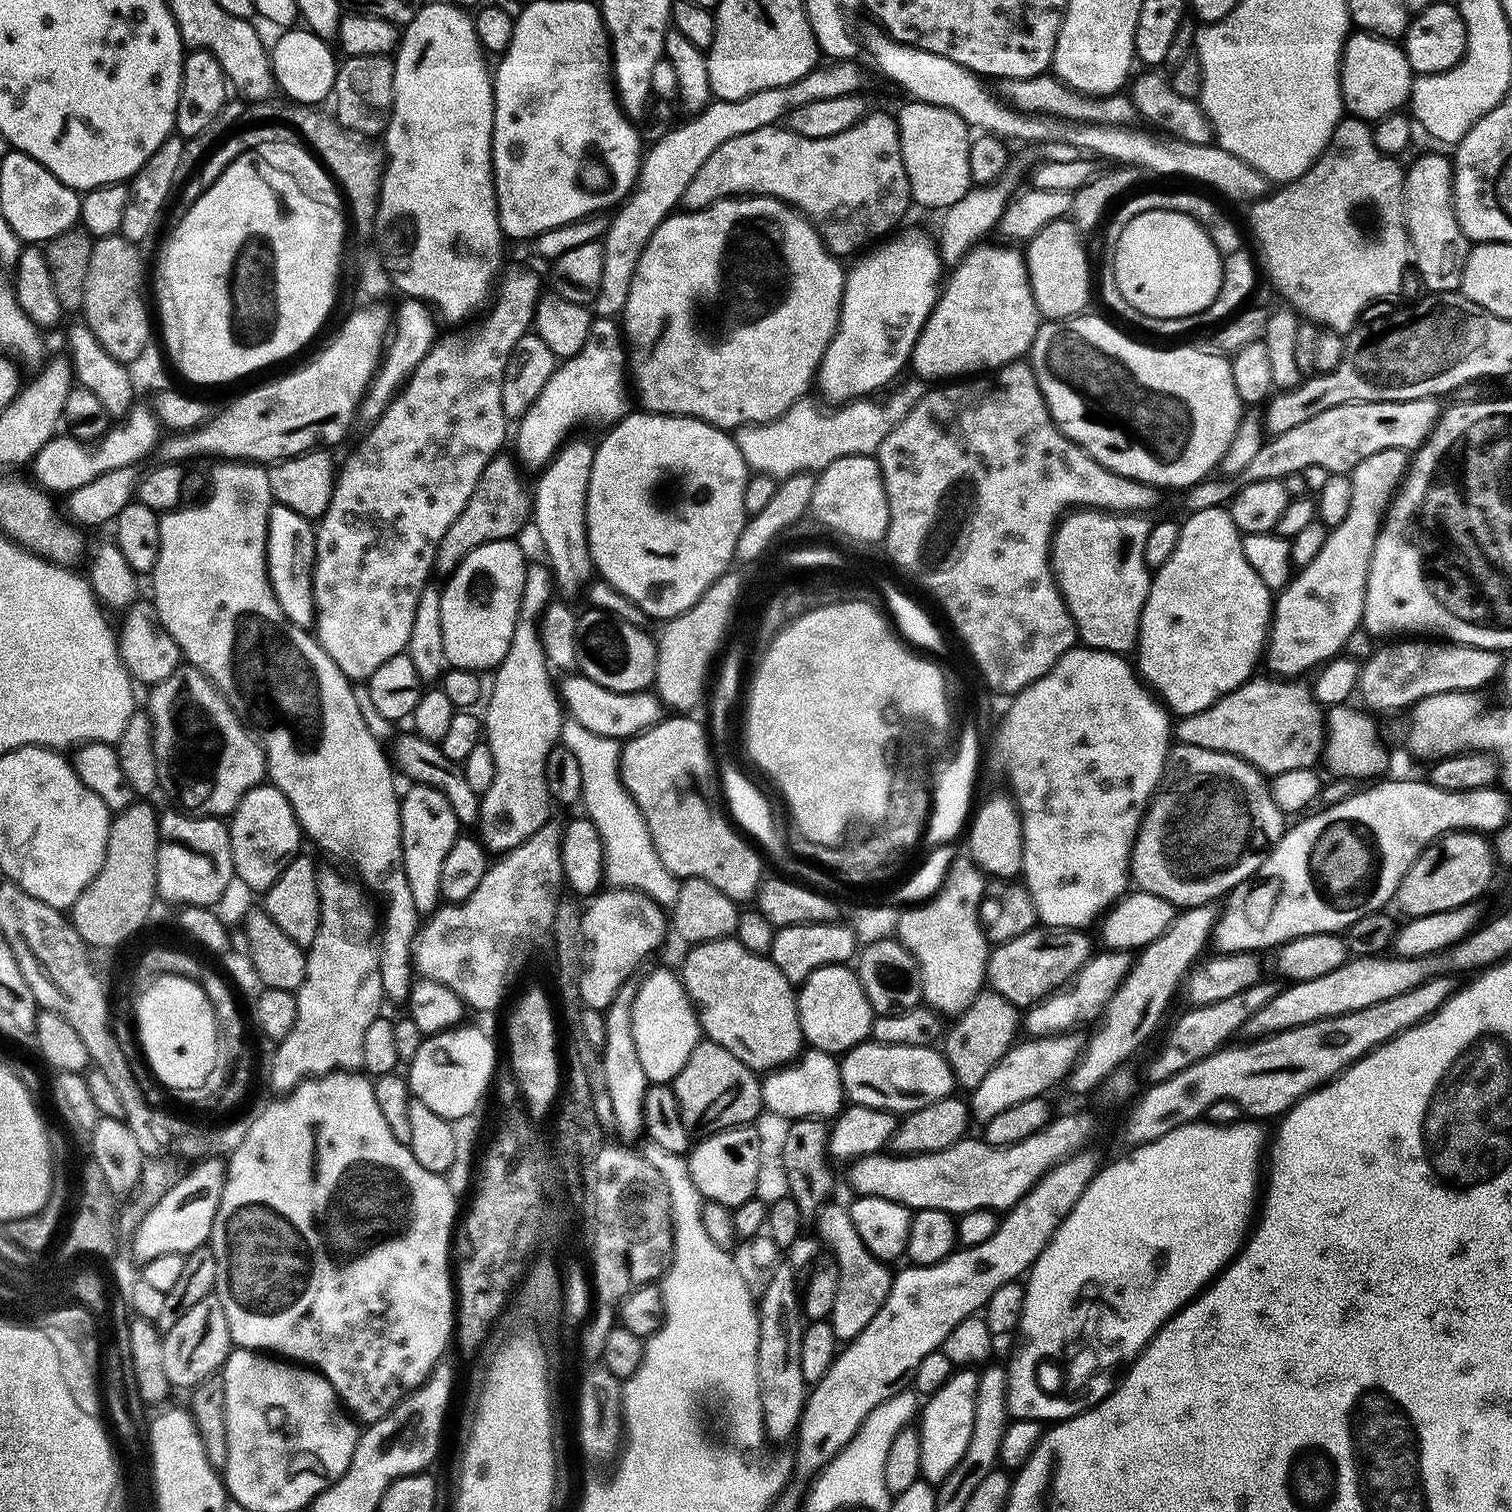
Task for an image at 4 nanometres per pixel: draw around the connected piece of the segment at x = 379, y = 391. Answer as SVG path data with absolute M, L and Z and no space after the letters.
M405 299L403 303L400 310L398 308L395 311L394 331L391 333L390 343L387 345L380 370L372 379L372 384L368 387L368 394L364 397L363 404L360 405L359 419L365 420L365 425L368 426L377 424L382 418L382 414L386 414L386 410L392 405L393 400L403 392L404 386L414 374L414 370L418 370L418 366L438 342L438 335L436 336L438 320L433 309L423 300Z

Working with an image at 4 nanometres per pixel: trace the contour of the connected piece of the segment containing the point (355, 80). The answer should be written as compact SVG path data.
M354 56L345 59L339 65L334 93L334 101L336 100L334 116L343 128L349 128L369 138L380 138L387 133L394 106L395 69L395 63L386 56L370 58Z

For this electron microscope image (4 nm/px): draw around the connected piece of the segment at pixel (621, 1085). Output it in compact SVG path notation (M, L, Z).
M633 978L622 986L622 990L614 998L614 1002L608 1007L604 1021L606 1022L606 1044L602 1049L604 1055L604 1067L602 1073L605 1076L606 1086L613 1102L614 1118L616 1126L615 1135L621 1141L632 1142L639 1136L645 1135L644 1107L646 1106L646 1094L650 1087L650 1081L646 1070L642 1070L642 1058L638 1058L638 1042L634 1042L634 1022L632 1010L638 996L641 981Z

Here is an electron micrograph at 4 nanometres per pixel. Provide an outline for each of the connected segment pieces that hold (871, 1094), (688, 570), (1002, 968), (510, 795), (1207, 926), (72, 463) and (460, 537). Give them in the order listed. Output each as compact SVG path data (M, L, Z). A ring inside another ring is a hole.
M865 1042L851 1048L840 1060L840 1073L844 1083L844 1095L855 1106L866 1106L870 1110L890 1112L897 1118L912 1115L934 1102L942 1102L957 1091L956 1076L948 1064L948 1057L935 1047L919 1048L918 1046L886 1046L875 1042Z
M629 414L624 417L609 431L612 433L595 449L593 477L590 478L589 486L589 550L592 551L595 571L599 573L604 582L614 586L626 598L633 600L653 621L667 622L695 606L704 597L706 590L710 590L710 586L733 567L739 536L746 523L744 507L746 506L750 469L735 439L727 431L716 428L713 424L706 424L703 420L659 414L643 415Z
M1038 926L1022 938L993 947L988 958L987 987L1014 1007L1027 1010L1071 984L1094 955L1092 940L1084 930Z
M542 564L529 565L518 626L506 658L495 671L484 715L484 736L494 756L495 778L481 797L478 832L486 850L496 856L520 848L552 818L546 768L550 754L561 743L566 712L550 680L552 670L540 636L540 620L556 592L551 569Z
M1212 906L1181 911L1169 929L1135 957L1132 972L1108 1003L1098 1024L1100 1029L1092 1037L1087 1037L1083 1055L1070 1075L1070 1083L1078 1095L1094 1091L1099 1084L1101 1087L1114 1073L1121 1071L1127 1065L1124 1063L1155 1034L1176 991L1179 988L1181 991L1182 985L1197 967L1196 959L1203 954L1207 944L1209 947L1217 919L1217 909Z
M137 403L124 420L112 426L96 443L78 441L71 434L57 435L56 439L38 453L34 461L36 468L35 483L44 492L55 494L61 498L82 490L82 486L90 486L98 478L110 474L114 470L135 468L143 465L143 460L151 452L155 453L162 443L162 425L155 407Z
M508 454L495 456L486 466L486 474L478 482L478 490L474 490L474 498L462 510L458 522L446 530L446 538L442 538L440 548L436 551L437 573L441 572L444 578L451 578L456 571L478 550L487 544L502 542L503 540L516 540L519 532L530 524L533 519L533 493L530 484L524 481L525 473L521 465ZM521 472L521 473L520 473Z

